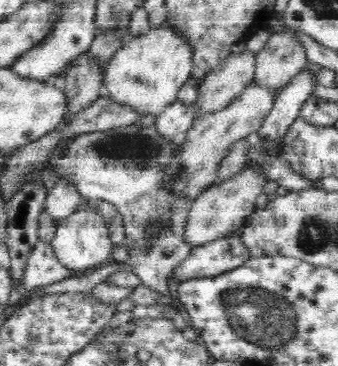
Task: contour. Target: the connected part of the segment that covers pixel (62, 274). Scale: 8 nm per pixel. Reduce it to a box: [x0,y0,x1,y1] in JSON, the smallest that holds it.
[19,238,82,293]

